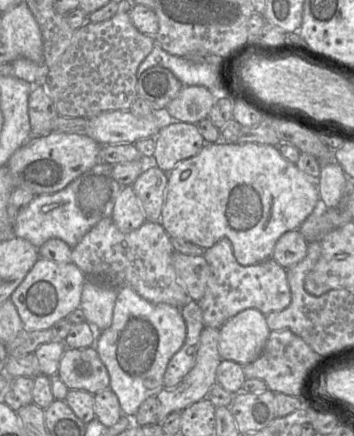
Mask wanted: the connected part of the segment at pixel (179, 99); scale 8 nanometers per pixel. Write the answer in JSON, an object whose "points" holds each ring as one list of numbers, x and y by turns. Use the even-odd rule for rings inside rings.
{"points":[[184,86,167,106,171,119,197,124,209,116,219,94,204,86]]}

